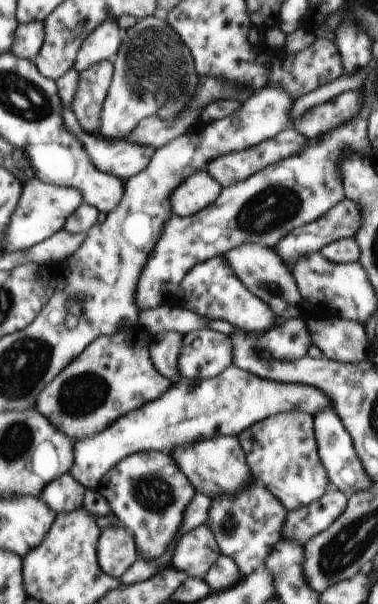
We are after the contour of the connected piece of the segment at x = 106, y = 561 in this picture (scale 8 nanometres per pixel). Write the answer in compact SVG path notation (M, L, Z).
M123 525L103 530L98 544L99 566L108 576L120 579L139 557L132 533Z

